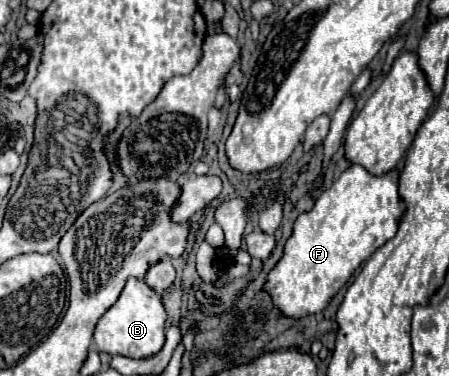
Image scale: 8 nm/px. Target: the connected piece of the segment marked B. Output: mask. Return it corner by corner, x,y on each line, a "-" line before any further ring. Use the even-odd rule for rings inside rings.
131,277
115,305
99,319
95,327
95,347
109,355
147,359
157,355
165,343
165,321
167,315
161,297
151,287
147,287
145,281

